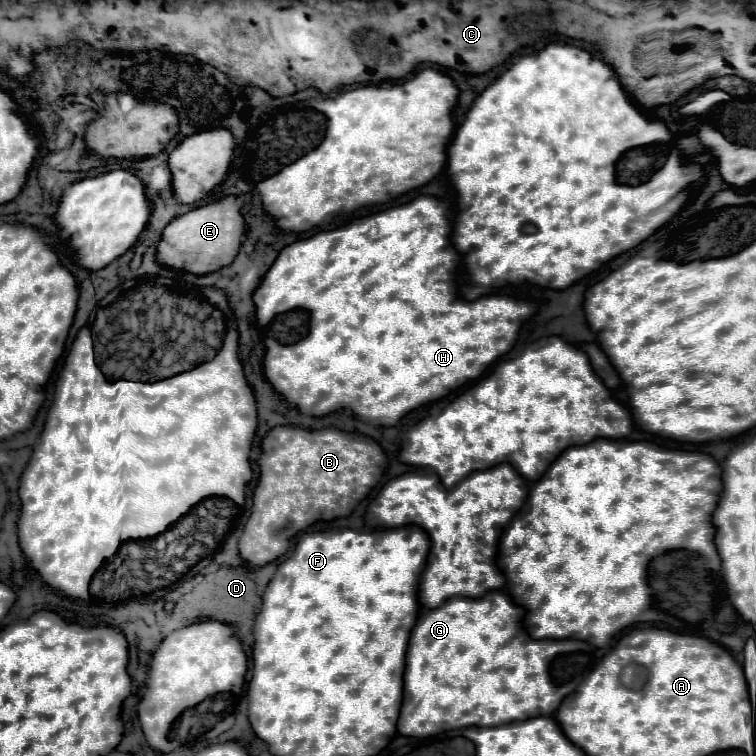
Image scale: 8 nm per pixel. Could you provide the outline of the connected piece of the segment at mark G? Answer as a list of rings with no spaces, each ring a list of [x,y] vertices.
[[[507,591],[487,593],[485,597],[479,597],[479,599],[477,597],[453,597],[435,609],[427,609],[423,613],[423,617],[417,621],[417,625],[411,633],[411,639],[409,639],[407,667],[405,667],[405,695],[403,695],[399,723],[397,723],[399,733],[407,735],[407,737],[431,737],[431,735],[437,735],[443,731],[471,727],[471,725],[495,727],[495,725],[503,725],[503,723],[511,723],[511,721],[525,721],[525,719],[539,717],[539,715],[553,715],[559,709],[561,701],[571,691],[577,689],[577,685],[581,683],[581,673],[585,679],[585,675],[597,665],[597,661],[599,661],[599,657],[595,657],[597,649],[581,639],[541,639],[541,641],[533,639],[523,627],[523,617],[525,617],[525,609],[521,605],[517,605]]]

